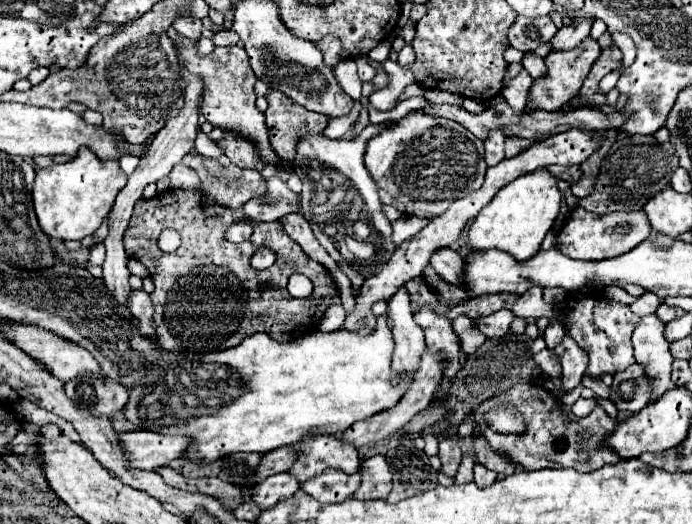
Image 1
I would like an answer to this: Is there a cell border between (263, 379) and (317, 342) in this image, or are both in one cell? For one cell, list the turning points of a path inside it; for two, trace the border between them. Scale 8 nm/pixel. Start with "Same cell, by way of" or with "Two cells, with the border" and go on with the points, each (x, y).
Same cell, by way of (289, 362)

